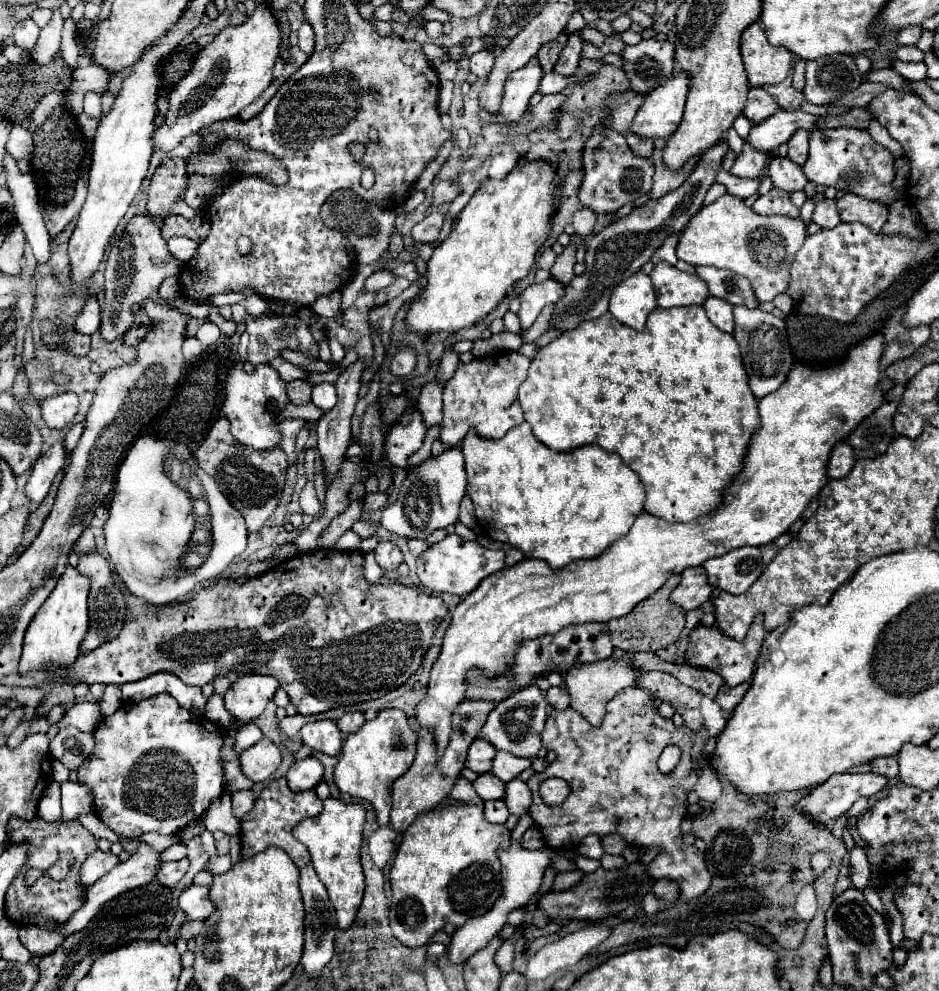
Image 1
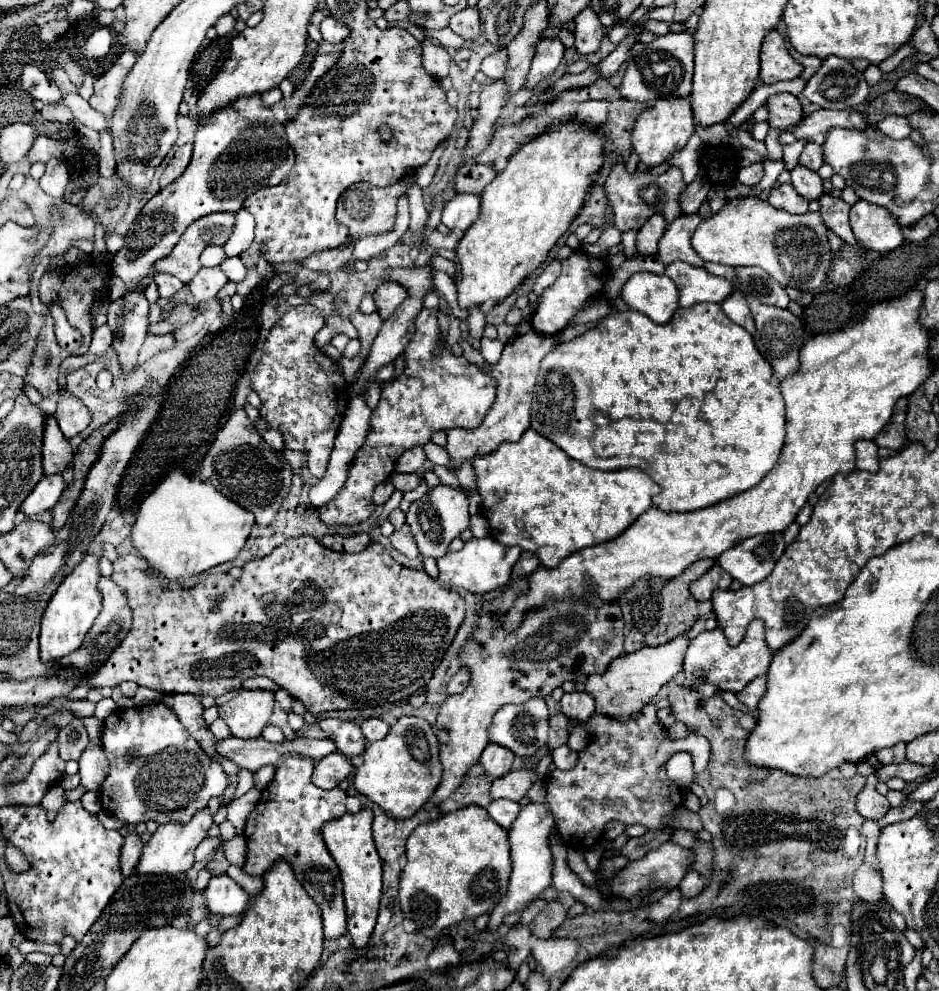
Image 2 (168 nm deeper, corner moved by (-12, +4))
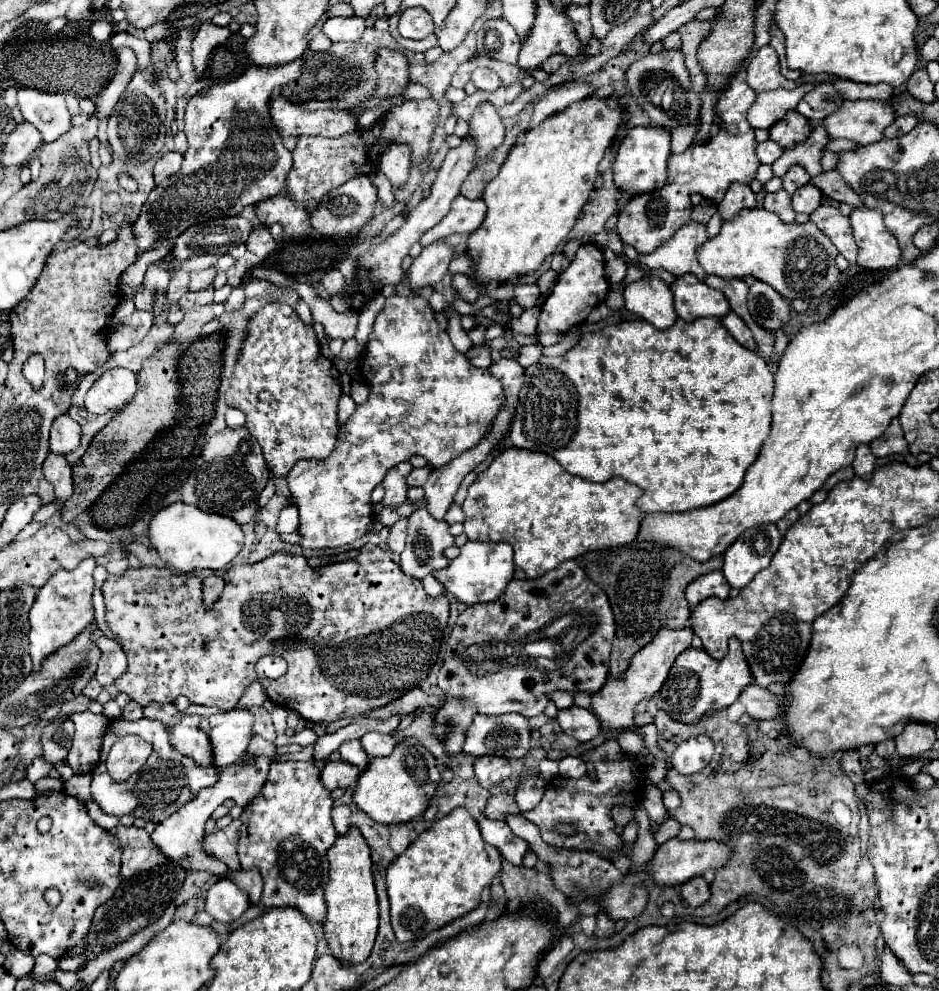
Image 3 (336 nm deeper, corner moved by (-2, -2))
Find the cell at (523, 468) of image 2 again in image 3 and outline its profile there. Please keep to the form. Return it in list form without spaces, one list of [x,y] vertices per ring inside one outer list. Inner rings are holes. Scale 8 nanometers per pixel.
[[[508,447],[500,451],[490,467],[480,473],[468,487],[468,495],[462,503],[466,513],[464,533],[470,541],[510,543],[514,547],[516,567],[524,569],[528,579],[536,579],[558,567],[562,561],[576,559],[586,551],[600,551],[606,547],[620,547],[630,543],[636,537],[644,517],[642,511],[634,505],[640,495],[642,489],[634,487],[622,477],[614,477],[608,483],[590,483],[578,475],[562,471],[562,465],[550,455]]]

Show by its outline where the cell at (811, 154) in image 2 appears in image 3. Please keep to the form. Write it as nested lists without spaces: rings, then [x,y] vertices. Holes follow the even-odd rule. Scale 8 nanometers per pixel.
[[[792,165],[788,169],[788,173],[782,177],[782,181],[784,181],[784,189],[788,193],[794,193],[798,187],[802,187],[810,181],[810,175],[806,173],[806,169],[802,165]]]

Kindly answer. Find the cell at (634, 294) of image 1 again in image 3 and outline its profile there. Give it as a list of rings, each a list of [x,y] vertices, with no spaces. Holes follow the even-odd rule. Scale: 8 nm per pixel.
[[[642,277],[630,283],[624,289],[624,307],[656,329],[666,329],[678,319],[670,287],[658,277]]]

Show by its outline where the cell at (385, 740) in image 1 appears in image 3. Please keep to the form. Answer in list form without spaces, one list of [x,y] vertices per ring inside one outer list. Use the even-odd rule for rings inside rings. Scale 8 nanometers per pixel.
[[[406,737],[394,747],[394,751],[388,757],[372,757],[368,761],[366,769],[358,777],[352,801],[376,823],[398,825],[426,811],[430,799],[434,797],[438,781],[440,781],[438,761],[416,737]]]

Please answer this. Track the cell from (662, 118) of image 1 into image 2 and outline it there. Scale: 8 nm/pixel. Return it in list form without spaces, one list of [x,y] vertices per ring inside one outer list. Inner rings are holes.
[[[658,99],[654,107],[646,109],[632,129],[632,149],[638,153],[640,163],[646,167],[658,167],[666,163],[674,151],[686,147],[688,139],[694,133],[694,117],[690,109],[690,99]]]

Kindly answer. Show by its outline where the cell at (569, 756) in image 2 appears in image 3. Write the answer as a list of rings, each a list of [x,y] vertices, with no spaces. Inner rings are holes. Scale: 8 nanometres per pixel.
[[[566,755],[558,761],[560,765],[560,775],[562,777],[574,777],[578,779],[582,773],[586,773],[586,765],[580,757],[572,757],[572,755]]]

